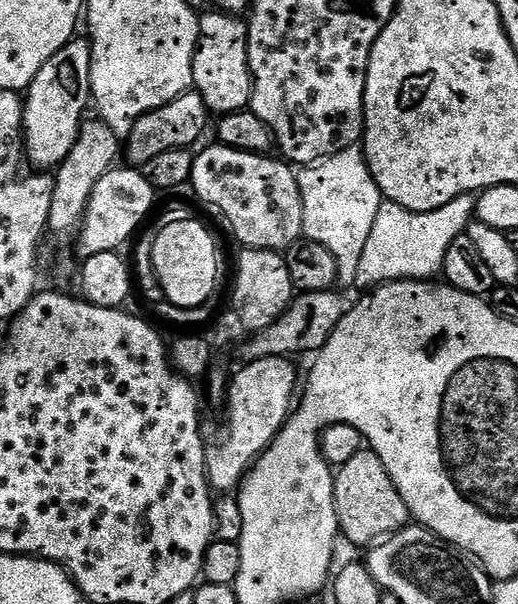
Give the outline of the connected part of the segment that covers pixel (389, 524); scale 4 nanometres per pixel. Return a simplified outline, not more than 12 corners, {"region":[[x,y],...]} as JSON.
{"region":[[370,447],[335,476],[342,540],[370,547],[412,520]]}

